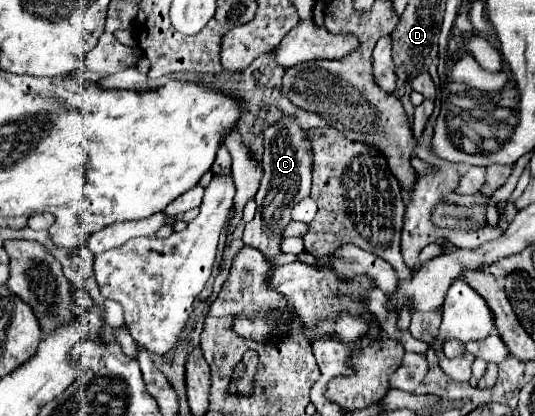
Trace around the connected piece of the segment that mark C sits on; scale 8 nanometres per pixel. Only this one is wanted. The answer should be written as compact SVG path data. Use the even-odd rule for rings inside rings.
M282 119L274 127L264 131L264 159L262 159L262 179L256 201L256 217L244 229L244 245L260 249L266 257L280 255L282 231L290 223L290 211L298 199L310 195L310 173L312 173L312 151L304 131L294 119Z

